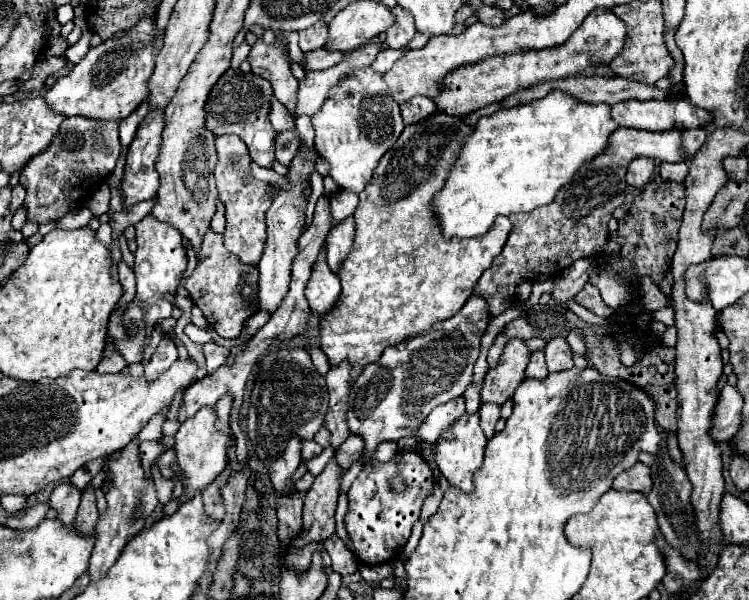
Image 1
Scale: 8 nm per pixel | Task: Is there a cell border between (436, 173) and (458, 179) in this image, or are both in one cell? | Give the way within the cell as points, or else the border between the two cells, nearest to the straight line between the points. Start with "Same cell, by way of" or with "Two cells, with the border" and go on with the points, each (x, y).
Two cells, with the border (465, 140), (455, 162), (455, 167), (451, 170), (445, 186), (443, 186), (443, 189), (433, 200), (433, 208), (438, 215)

